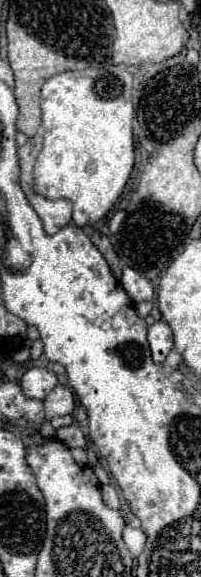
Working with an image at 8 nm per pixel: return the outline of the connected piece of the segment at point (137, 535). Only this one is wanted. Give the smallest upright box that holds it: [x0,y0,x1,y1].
[122,526,146,556]

